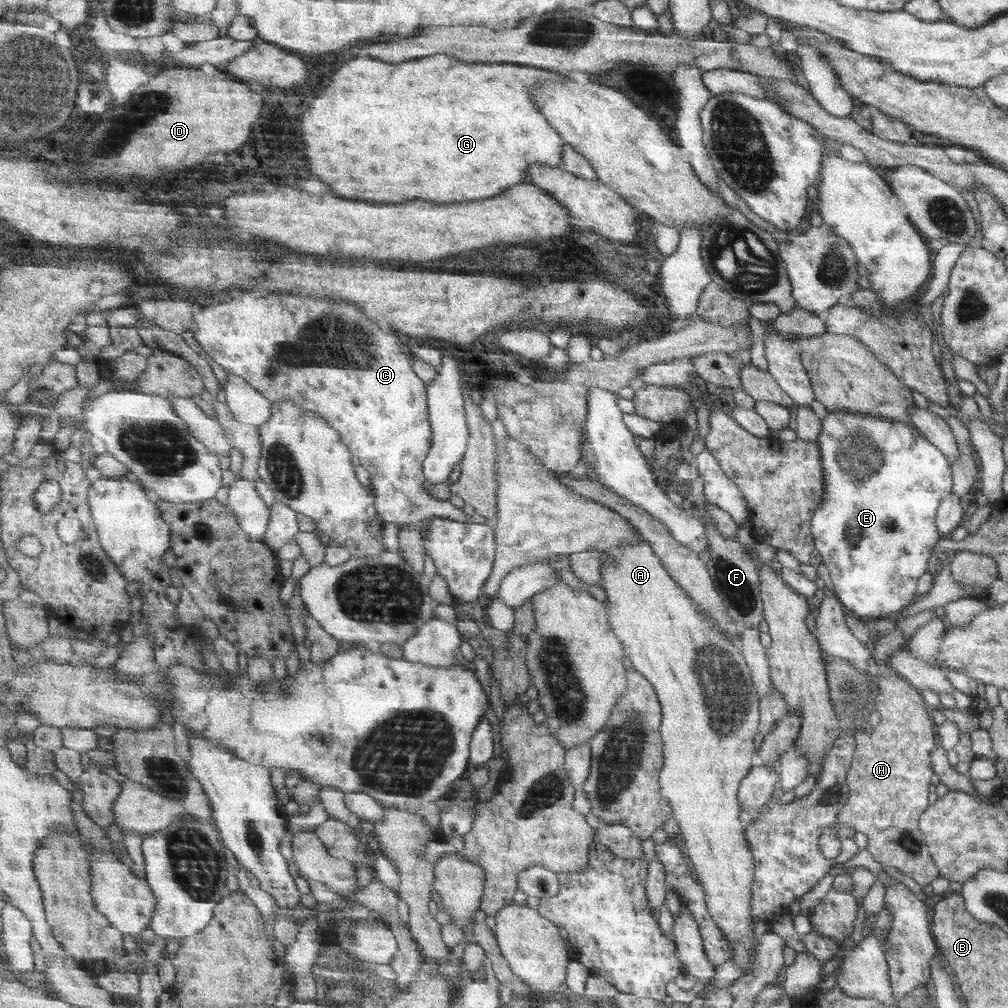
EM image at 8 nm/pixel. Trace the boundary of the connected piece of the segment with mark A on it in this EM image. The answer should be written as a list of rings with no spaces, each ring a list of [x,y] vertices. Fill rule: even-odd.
[[[639,532],[639,540],[636,545],[624,545],[624,556],[612,557],[608,559],[608,556],[604,556],[603,576],[604,576],[604,589],[608,595],[608,608],[611,610],[611,622],[615,632],[619,634],[619,637],[623,640],[625,648],[627,649],[627,656],[629,661],[632,661],[633,666],[640,672],[644,673],[644,676],[652,682],[656,691],[659,694],[660,701],[663,703],[663,741],[665,744],[665,767],[661,773],[661,780],[663,785],[663,795],[670,800],[672,808],[675,808],[675,818],[680,825],[681,832],[679,838],[685,840],[688,856],[695,865],[696,876],[702,881],[705,888],[706,901],[708,908],[710,908],[711,916],[717,921],[722,931],[726,933],[727,940],[731,941],[731,947],[735,948],[732,960],[736,966],[740,968],[744,975],[747,975],[753,963],[755,962],[755,947],[758,942],[754,938],[753,931],[753,916],[751,915],[751,898],[752,891],[751,886],[754,882],[754,853],[751,851],[751,847],[748,844],[747,838],[744,838],[744,824],[740,822],[738,814],[740,814],[740,804],[736,800],[736,794],[739,794],[738,784],[746,778],[748,770],[752,764],[752,754],[754,754],[754,736],[758,732],[758,698],[756,698],[756,687],[752,681],[751,670],[741,653],[741,650],[736,642],[730,641],[726,637],[725,633],[722,633],[717,629],[717,626],[710,624],[703,618],[703,614],[699,612],[698,605],[695,600],[692,599],[690,593],[683,588],[682,585],[676,581],[676,578],[672,577],[672,574],[668,572],[667,566],[656,555],[654,547],[643,538],[643,535]],[[712,724],[744,724],[744,726],[712,726]],[[718,730],[720,732],[726,732],[726,736],[736,736],[736,738],[726,738],[726,740],[740,740],[740,742],[716,742],[718,740]]]

